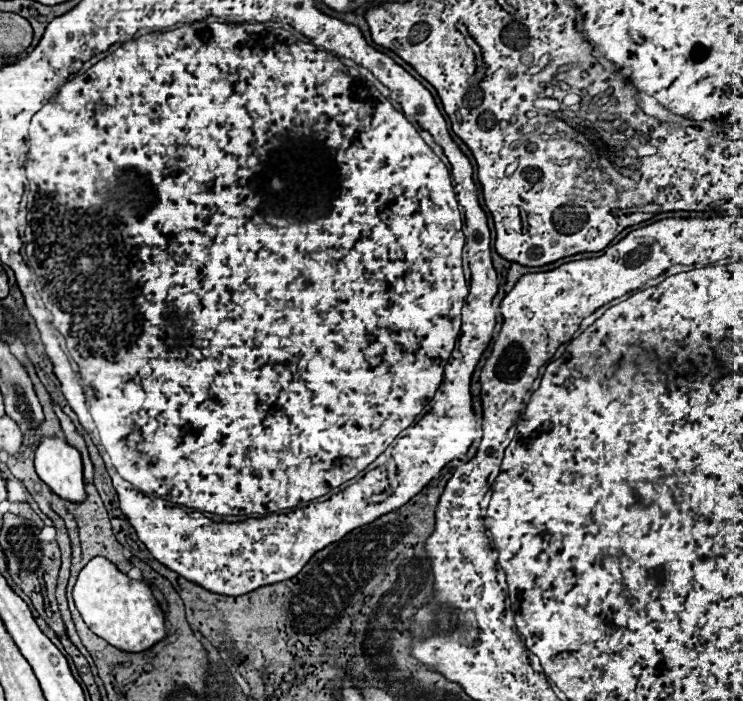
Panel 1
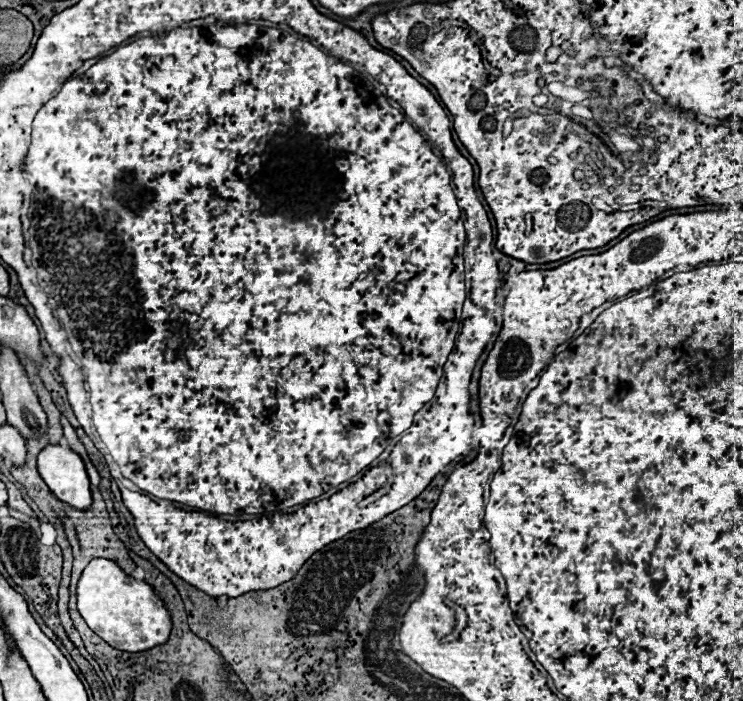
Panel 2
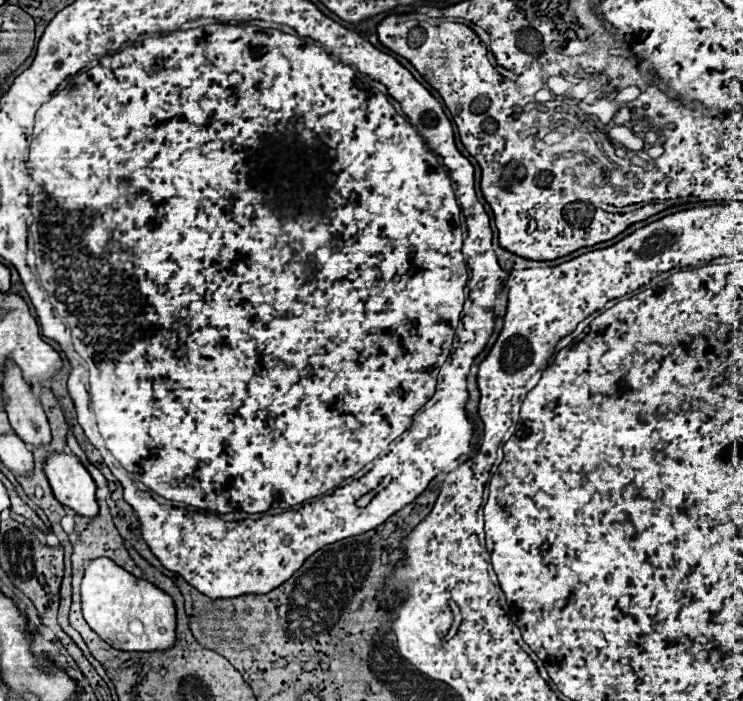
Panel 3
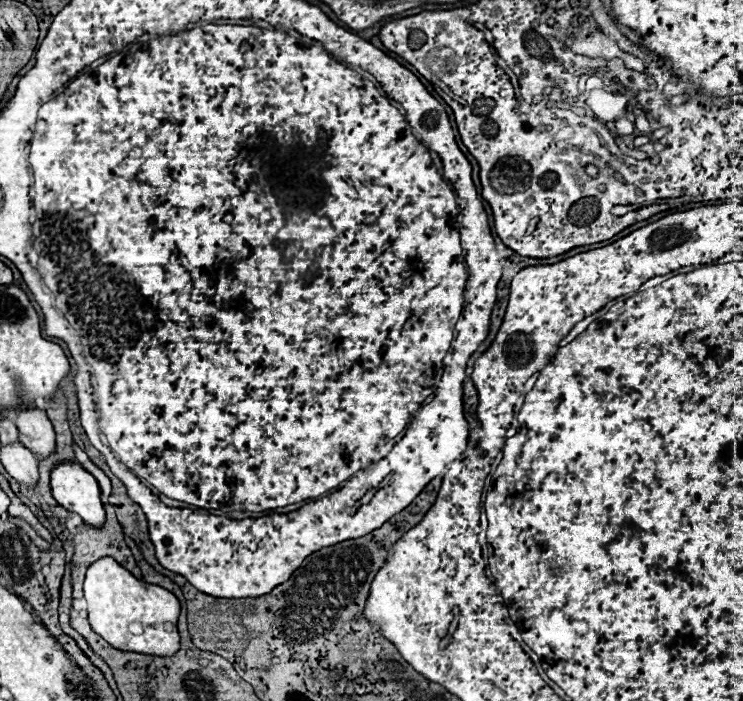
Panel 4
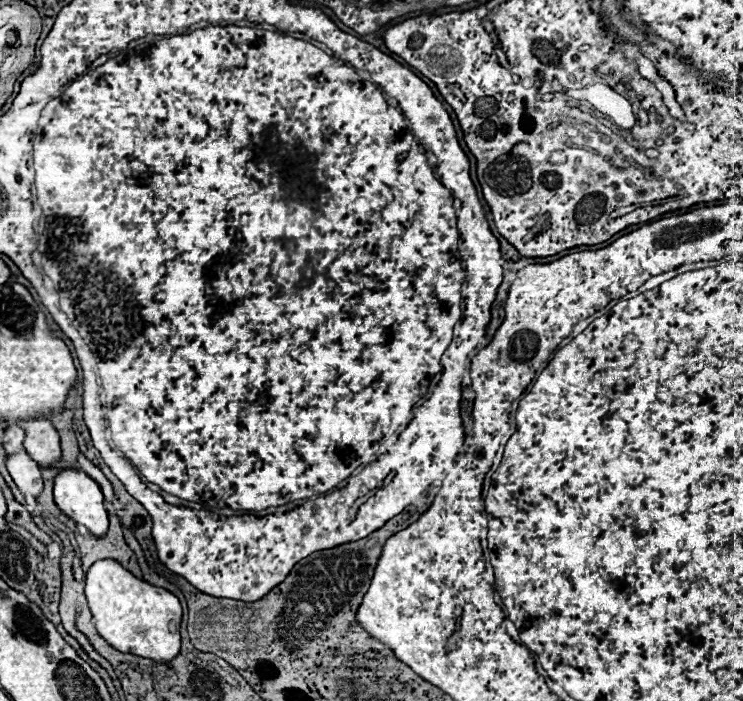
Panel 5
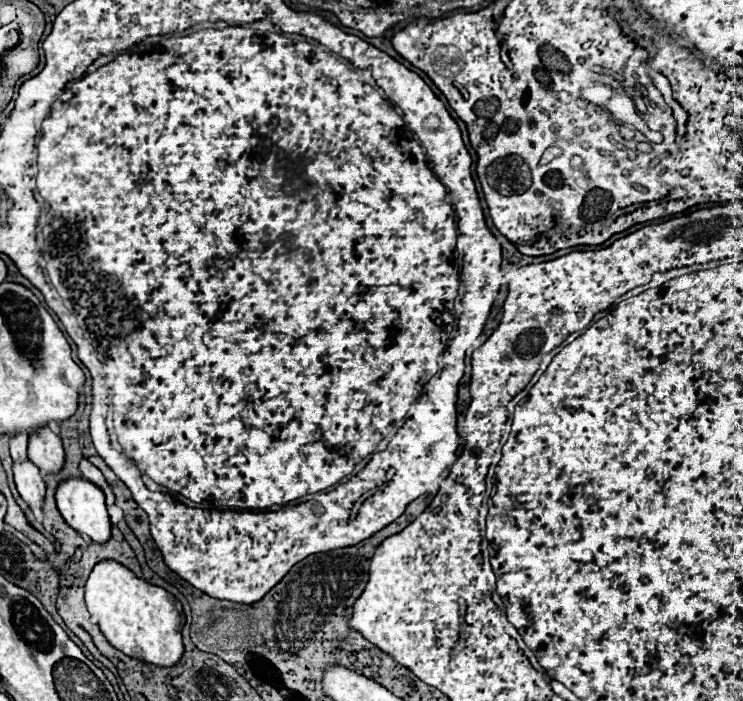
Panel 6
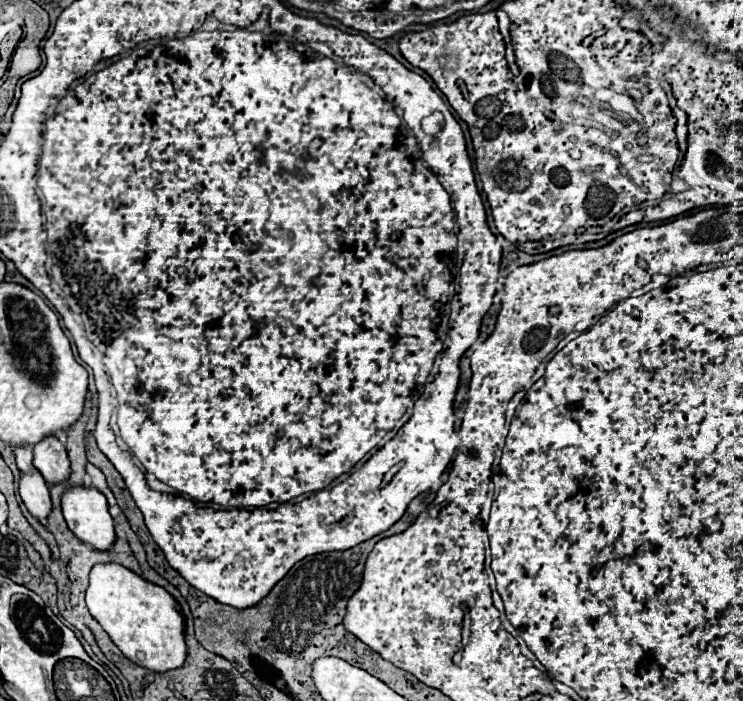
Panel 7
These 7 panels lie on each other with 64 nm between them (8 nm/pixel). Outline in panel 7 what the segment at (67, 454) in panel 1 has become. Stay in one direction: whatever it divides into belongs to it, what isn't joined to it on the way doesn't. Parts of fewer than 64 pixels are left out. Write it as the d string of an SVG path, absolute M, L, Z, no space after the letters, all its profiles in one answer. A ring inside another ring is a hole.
M72 488L62 494L62 512L68 528L88 546L106 552L116 542L108 502L96 488Z

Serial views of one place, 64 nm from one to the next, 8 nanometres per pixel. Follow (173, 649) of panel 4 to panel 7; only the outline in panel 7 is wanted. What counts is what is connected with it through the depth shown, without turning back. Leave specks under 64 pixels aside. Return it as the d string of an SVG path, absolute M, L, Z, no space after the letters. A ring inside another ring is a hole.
M94 566L90 572L90 586L86 590L86 604L90 614L134 664L160 674L184 666L184 616L180 614L180 606L174 596L164 588L124 570L124 566Z

